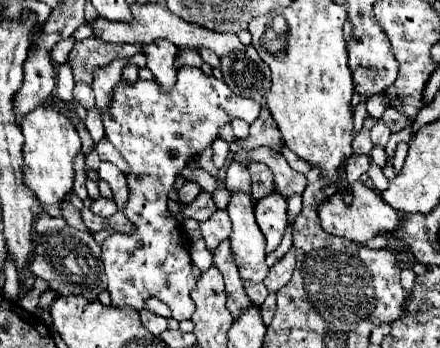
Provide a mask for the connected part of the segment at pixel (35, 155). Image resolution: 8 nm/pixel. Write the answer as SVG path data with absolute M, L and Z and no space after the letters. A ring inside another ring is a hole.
M52 105L36 107L22 119L24 133L24 183L42 203L62 203L74 185L74 159L80 153L80 137L70 119Z

